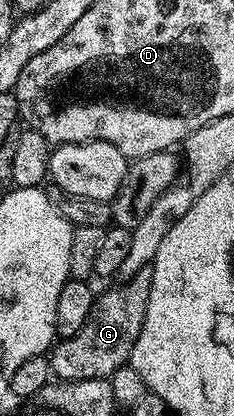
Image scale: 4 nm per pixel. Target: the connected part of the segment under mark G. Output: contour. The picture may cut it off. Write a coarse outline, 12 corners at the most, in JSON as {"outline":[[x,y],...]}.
{"outline":[[153,266],[95,298],[48,355],[55,380],[109,379],[129,364]]}

